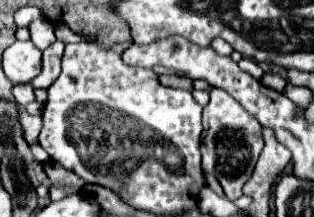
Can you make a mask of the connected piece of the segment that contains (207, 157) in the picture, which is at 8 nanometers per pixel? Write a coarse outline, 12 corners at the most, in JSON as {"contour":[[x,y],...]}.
{"contour":[[211,91],[203,171],[239,199],[263,149],[261,125]]}

